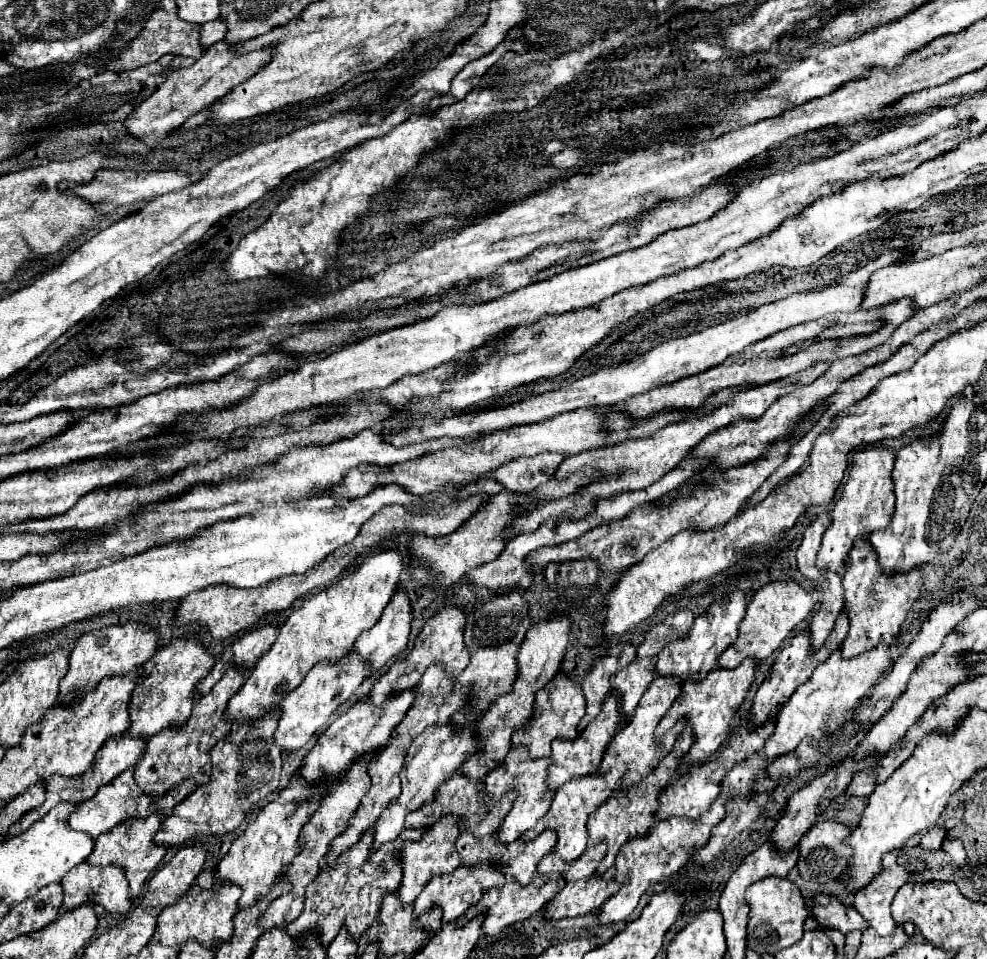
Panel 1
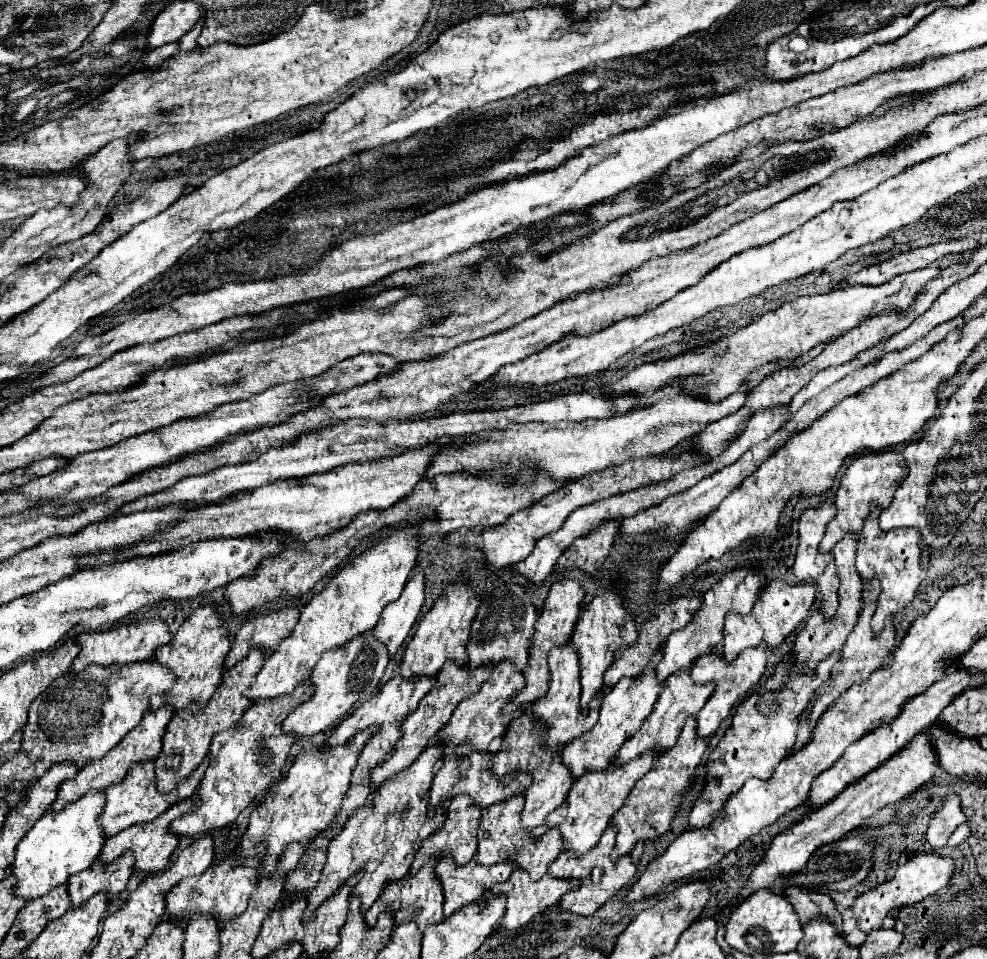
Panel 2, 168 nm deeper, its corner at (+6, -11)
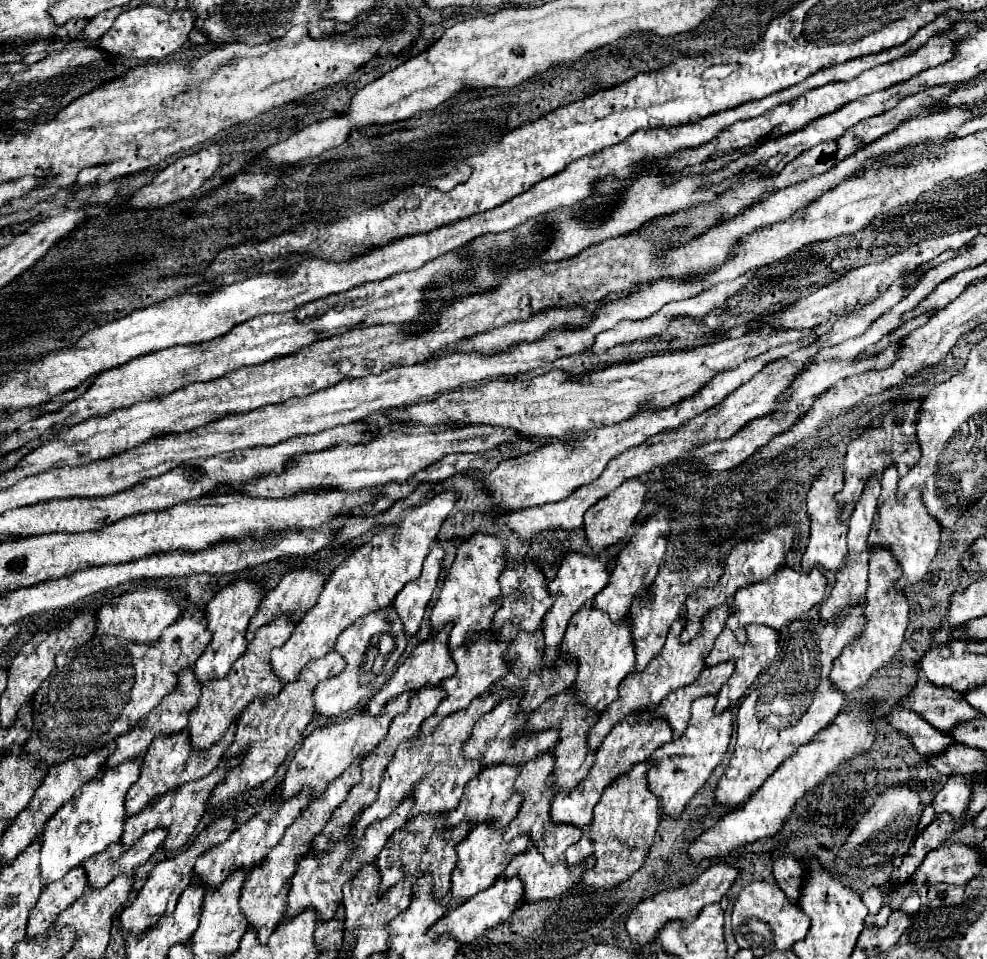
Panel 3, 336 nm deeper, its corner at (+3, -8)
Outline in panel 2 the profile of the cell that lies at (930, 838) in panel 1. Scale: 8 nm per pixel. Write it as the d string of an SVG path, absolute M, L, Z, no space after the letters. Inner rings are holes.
M949 794L947 802L931 818L925 838L929 840L933 850L939 850L947 844L947 838L953 834L953 830L963 822L965 822L965 814L961 812L959 798L955 794Z

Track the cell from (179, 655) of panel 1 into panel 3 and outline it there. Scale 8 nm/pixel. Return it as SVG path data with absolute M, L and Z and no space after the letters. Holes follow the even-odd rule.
M236 579L234 583L222 587L218 591L218 595L208 603L206 623L208 623L208 629L214 631L214 639L210 641L210 645L206 647L206 651L202 653L202 657L194 665L194 673L200 683L208 683L212 679L228 675L232 663L248 649L248 641L246 641L248 623L256 615L264 595L266 595L266 591L258 581Z

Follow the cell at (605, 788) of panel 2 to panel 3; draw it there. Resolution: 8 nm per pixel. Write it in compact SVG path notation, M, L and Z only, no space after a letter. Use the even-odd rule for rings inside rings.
M650 711L644 715L640 715L640 719L624 719L624 723L618 723L608 737L604 739L604 743L598 749L596 761L590 769L590 773L586 775L586 779L582 779L578 783L576 789L572 791L560 791L556 793L554 801L552 801L552 819L558 823L570 823L576 827L586 827L592 823L592 809L598 803L602 791L620 775L624 775L626 771L632 769L632 765L646 761L650 755L644 753L654 753L658 747L662 747L664 743L670 743L674 739L672 727L668 727L666 719L656 719Z

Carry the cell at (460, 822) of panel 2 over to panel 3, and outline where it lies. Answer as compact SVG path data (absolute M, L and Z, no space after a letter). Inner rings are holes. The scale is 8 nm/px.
M512 765L484 767L474 779L468 781L468 787L464 789L460 805L452 811L452 815L446 817L448 825L456 825L460 821L492 821L492 825L496 829L498 827L506 829L508 823L516 817L520 803L524 801L520 791L514 789L514 781L516 781L518 773L520 773L520 767L512 767Z

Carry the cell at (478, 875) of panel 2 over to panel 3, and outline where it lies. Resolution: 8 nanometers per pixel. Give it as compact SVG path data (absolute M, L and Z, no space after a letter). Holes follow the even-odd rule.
M480 823L480 827L474 827L470 831L470 835L456 847L458 863L456 863L456 869L452 871L450 895L452 897L466 897L466 899L470 899L478 891L488 889L498 879L498 875L506 869L506 865L518 853L528 849L528 843L530 843L530 835L518 835L510 843L504 843L502 831L492 831L492 827L488 827L488 823Z

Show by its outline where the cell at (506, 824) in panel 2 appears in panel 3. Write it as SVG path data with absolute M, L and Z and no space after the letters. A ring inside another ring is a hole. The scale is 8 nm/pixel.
M552 749L544 751L544 755L538 755L536 759L528 761L518 779L516 779L516 789L522 791L524 795L524 803L518 811L518 815L512 819L510 827L506 827L506 833L504 833L504 839L510 841L508 837L516 837L520 833L526 833L530 831L532 833L532 841L536 843L536 847L540 849L540 853L544 855L546 861L558 861L560 857L564 857L564 851L578 843L580 837L582 837L582 831L580 827L572 827L572 825L566 825L566 823L552 823L552 817L550 817L550 803L554 799L554 783L550 781L550 775L554 773L554 763L552 763Z

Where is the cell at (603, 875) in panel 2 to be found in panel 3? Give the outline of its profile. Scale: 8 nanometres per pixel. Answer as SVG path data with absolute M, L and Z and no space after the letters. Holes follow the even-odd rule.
M650 763L634 765L632 771L628 771L628 775L622 775L604 789L600 803L594 807L594 821L592 827L588 829L588 839L594 845L596 865L584 871L582 875L582 879L588 885L614 887L642 867L648 849L652 845L654 833L658 829L658 809L660 809L660 799L652 795L648 789L646 779L648 769Z

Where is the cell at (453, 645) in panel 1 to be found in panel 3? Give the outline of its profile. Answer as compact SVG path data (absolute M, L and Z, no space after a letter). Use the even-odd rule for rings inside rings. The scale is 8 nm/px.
M476 531L470 539L462 541L456 553L456 561L450 567L438 603L432 609L432 635L440 631L446 623L454 623L450 633L450 649L460 647L468 641L474 629L490 629L492 615L496 613L496 599L500 597L498 577L506 565L506 547L496 545L496 537Z

